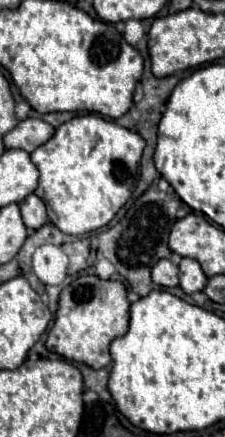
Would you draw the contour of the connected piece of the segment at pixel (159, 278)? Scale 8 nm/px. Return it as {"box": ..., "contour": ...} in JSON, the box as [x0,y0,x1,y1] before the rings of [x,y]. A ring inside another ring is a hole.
{"box":[153,259,179,287],"contour":[[[161,259],[153,267],[153,283],[161,287],[177,287],[179,285],[179,269],[169,259]]]}

